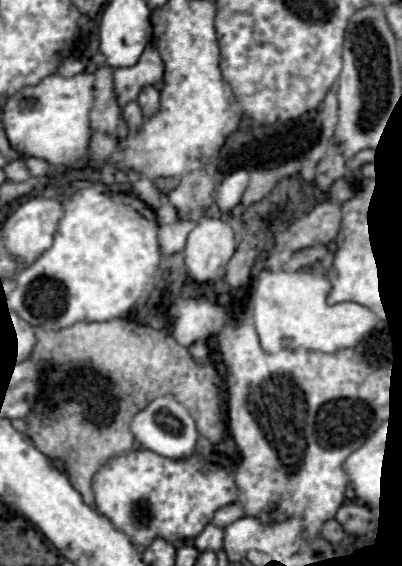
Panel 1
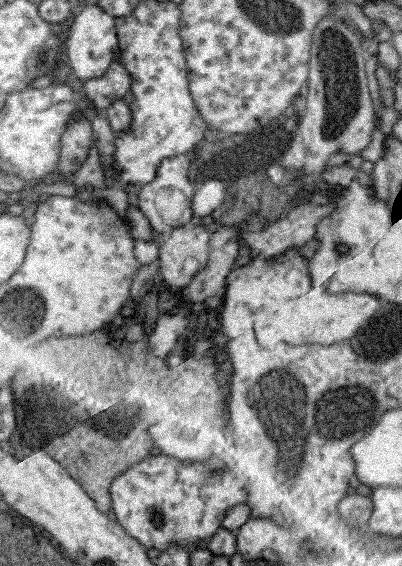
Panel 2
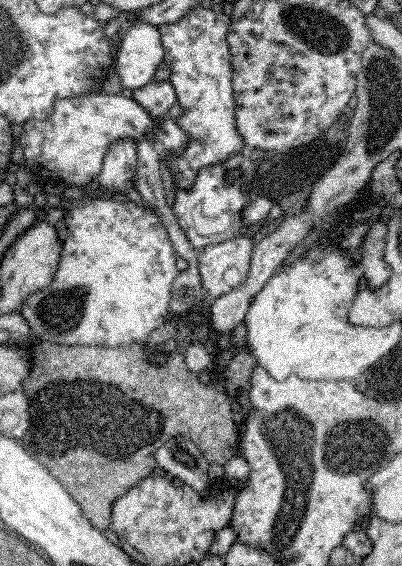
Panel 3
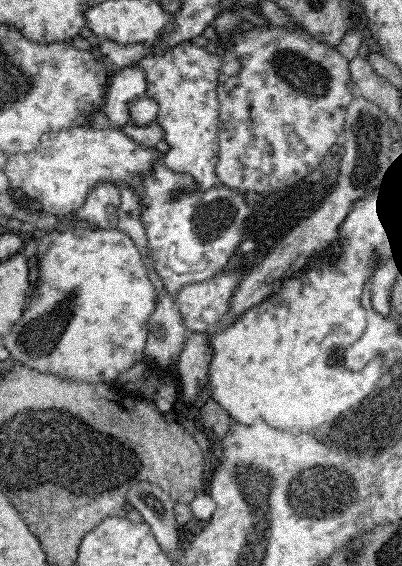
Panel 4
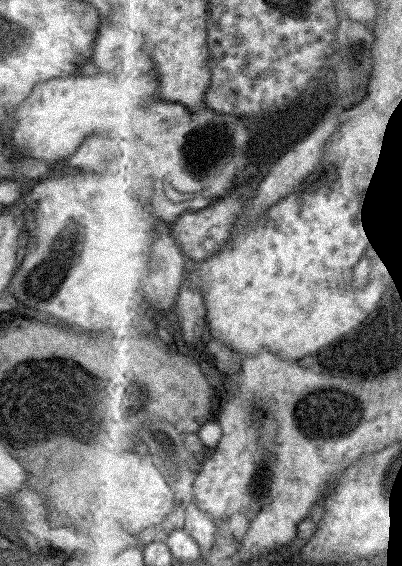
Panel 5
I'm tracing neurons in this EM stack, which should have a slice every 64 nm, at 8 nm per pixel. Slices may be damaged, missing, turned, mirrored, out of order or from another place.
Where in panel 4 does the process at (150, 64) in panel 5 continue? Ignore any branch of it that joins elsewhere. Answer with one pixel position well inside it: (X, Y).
(149, 136)

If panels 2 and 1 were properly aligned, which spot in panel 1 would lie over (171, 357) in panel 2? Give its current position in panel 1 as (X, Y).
(195, 347)

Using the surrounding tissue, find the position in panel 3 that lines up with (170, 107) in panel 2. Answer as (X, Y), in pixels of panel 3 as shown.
(215, 121)

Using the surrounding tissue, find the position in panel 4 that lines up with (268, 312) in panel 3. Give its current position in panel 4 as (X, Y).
(241, 355)

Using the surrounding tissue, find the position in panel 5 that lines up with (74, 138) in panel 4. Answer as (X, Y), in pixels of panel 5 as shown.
(62, 87)

